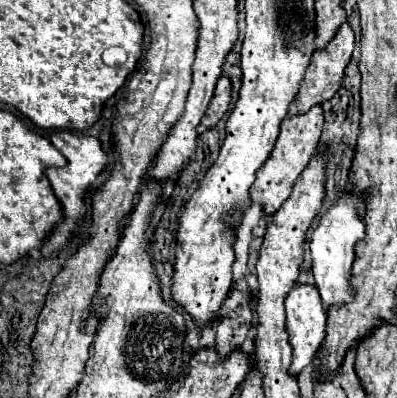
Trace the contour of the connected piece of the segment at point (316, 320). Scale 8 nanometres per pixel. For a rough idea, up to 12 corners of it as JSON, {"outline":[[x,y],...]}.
{"outline":[[313,284],[285,298],[291,372],[313,362],[327,314]]}

